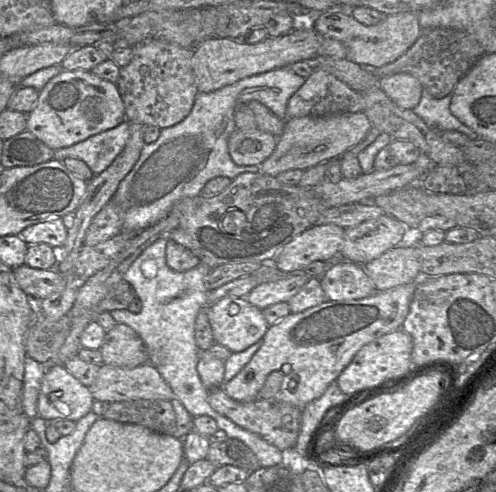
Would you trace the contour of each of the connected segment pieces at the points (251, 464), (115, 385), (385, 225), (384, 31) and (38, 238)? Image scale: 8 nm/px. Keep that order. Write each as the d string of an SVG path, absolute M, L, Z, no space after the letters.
M227 438L221 443L210 444L206 459L212 462L216 468L231 465L248 472L254 472L260 468L253 451L235 438Z
M151 363L135 368L102 364L89 386L94 400L108 403L133 400L168 400L175 396Z
M384 214L344 229L340 258L363 266L408 239L412 239L413 244L417 243L420 235L418 228L408 228Z
M309 12L314 13L309 26L324 37L342 42L347 49L347 60L359 65L368 64L376 68L392 63L401 57L415 43L422 31L418 13L403 12L386 15L382 22L366 26L358 22L352 15L341 12Z
M55 218L29 226L19 235L28 245L45 243L58 251L65 244L67 231L62 218Z

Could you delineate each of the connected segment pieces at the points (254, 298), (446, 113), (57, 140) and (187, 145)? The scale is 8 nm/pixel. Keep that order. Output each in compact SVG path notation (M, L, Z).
M301 272L288 274L278 281L259 284L246 299L261 310L279 302L287 303L312 278Z
M423 89L419 104L413 109L429 126L437 131L455 130L467 135L471 140L480 139L480 136L471 128L463 124L450 111L452 96L441 99L434 98Z
M62 71L39 91L34 109L27 115L26 131L52 150L66 148L115 128L125 120L125 106L116 83L91 71Z
M282 67L243 78L213 92L198 92L189 115L178 124L161 129L155 142L145 143L136 164L120 182L111 201L119 210L123 231L156 224L179 200L200 195L205 184L213 178L224 176L233 180L244 172L261 172L261 164L239 166L230 157L228 139L236 129L235 108L238 104L258 101L285 121L287 103L305 81Z

